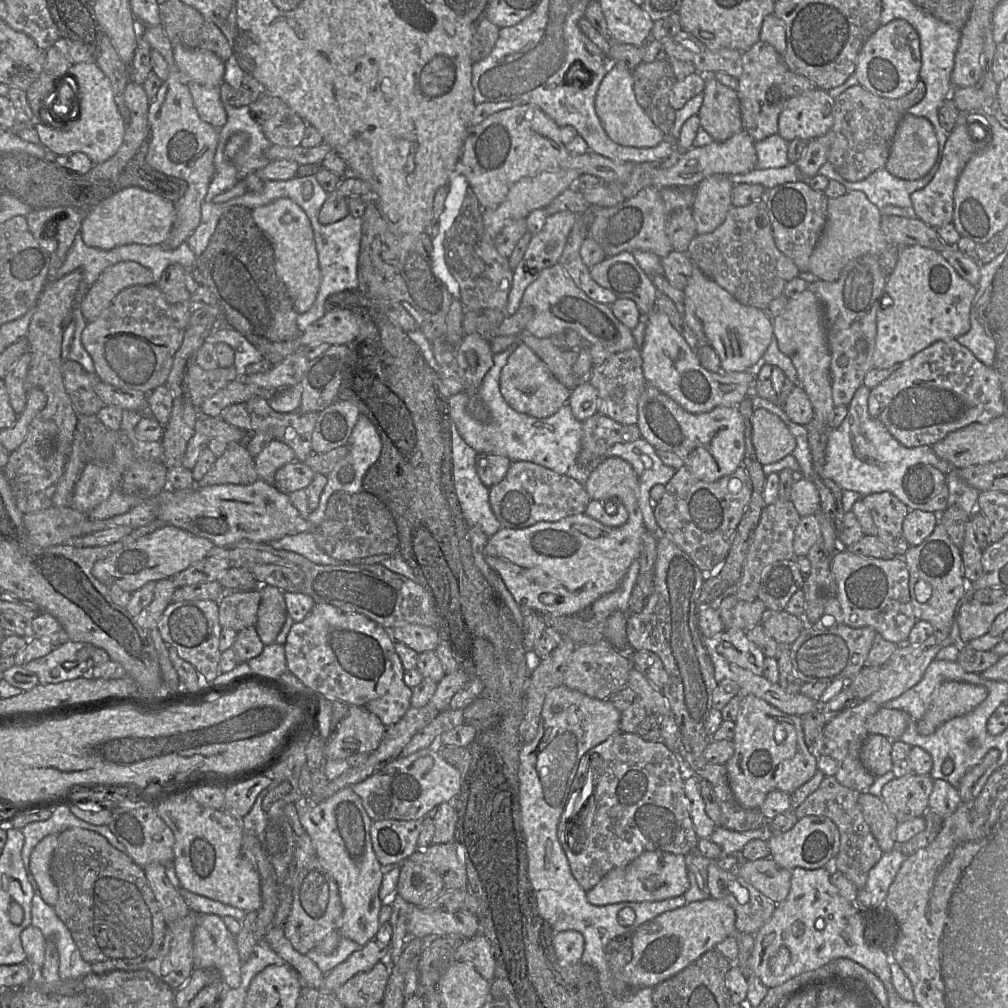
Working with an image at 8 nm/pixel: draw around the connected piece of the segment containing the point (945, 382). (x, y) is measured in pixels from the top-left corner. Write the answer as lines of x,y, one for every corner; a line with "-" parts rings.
956,339
940,340
901,363
900,367
870,392
869,414
880,421
906,447
932,446
949,433
972,423
987,423
1005,414
999,378
993,367
978,360

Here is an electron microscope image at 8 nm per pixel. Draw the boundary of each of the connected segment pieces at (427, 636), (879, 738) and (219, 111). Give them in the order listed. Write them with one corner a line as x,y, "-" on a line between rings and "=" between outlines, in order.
418,624
399,625
392,628
390,633
394,641
404,643
417,653
436,650
441,641
436,628
=
869,734
861,747
860,760
876,778
892,770
892,742
883,735
=
192,81
187,84
199,117
216,129
221,128
227,121
227,114
219,87
209,88

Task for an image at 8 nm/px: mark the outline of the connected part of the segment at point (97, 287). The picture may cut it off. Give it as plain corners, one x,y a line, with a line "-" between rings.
124,261
108,266
81,298
81,313
87,322
92,322
123,289
153,284
156,280
152,271
137,262

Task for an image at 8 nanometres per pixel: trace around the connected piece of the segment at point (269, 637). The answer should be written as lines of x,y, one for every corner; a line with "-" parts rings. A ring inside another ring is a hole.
259,585
261,601
257,611
256,631
264,645
273,644
286,618
284,592
271,585

